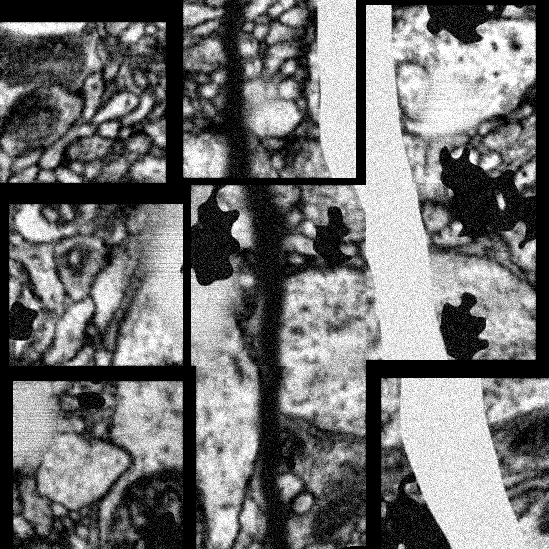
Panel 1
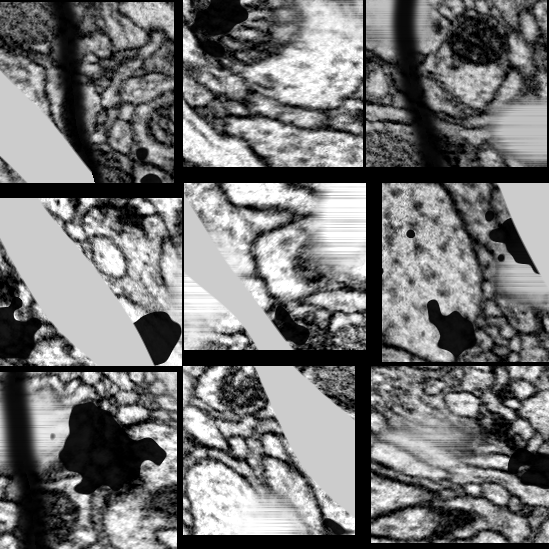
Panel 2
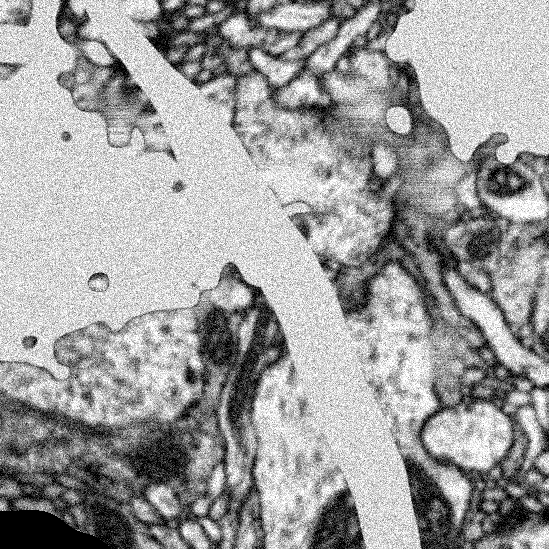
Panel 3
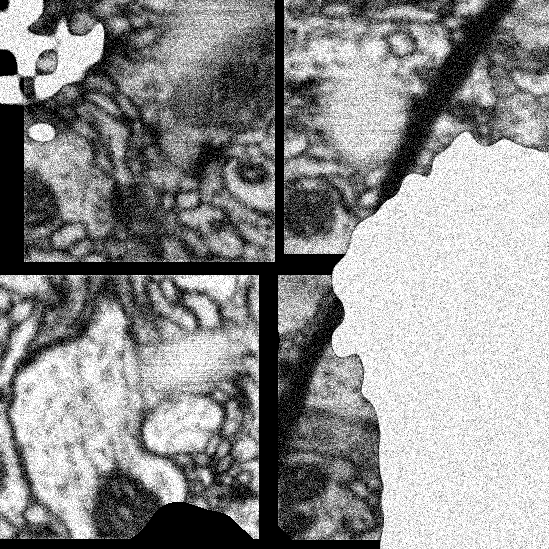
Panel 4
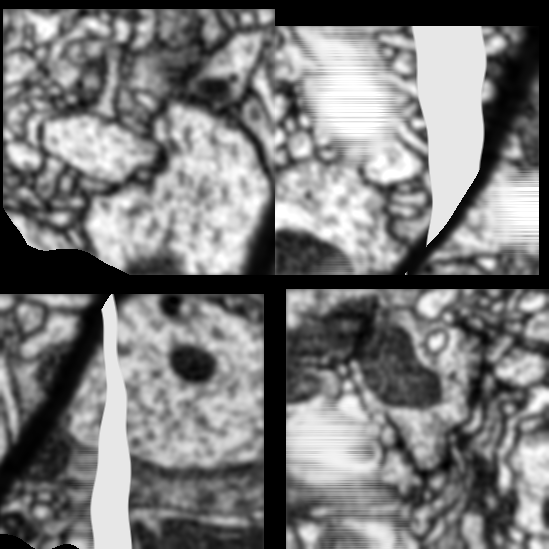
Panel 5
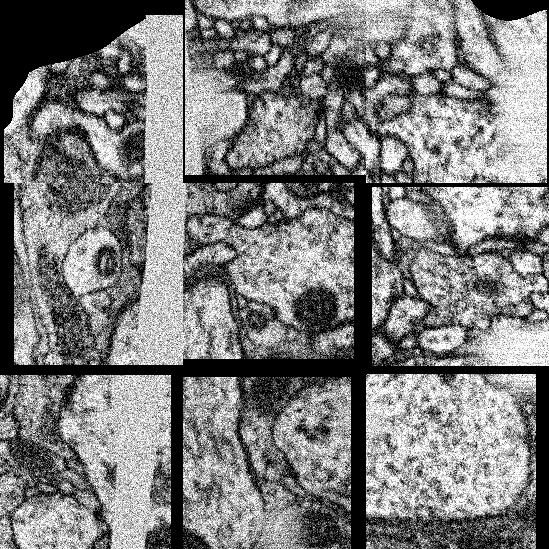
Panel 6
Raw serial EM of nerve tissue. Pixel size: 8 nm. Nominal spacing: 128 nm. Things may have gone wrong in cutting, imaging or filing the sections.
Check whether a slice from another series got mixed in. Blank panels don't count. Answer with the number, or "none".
2

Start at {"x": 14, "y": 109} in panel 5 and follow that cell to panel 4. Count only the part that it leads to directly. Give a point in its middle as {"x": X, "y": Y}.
{"x": 231, "y": 426}

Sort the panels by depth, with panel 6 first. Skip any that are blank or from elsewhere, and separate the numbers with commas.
6, 1, 3, 4, 5

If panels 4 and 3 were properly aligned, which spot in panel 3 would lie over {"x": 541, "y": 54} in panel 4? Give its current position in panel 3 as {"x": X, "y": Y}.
{"x": 289, "y": 56}

